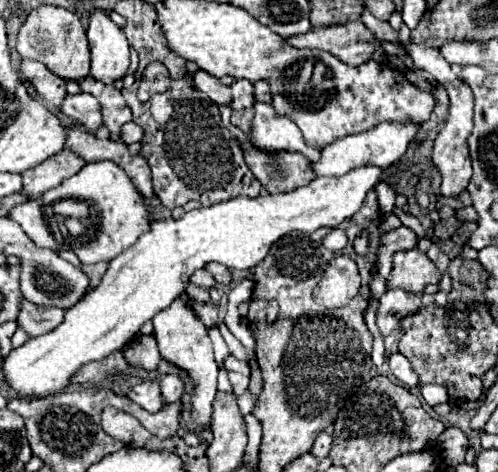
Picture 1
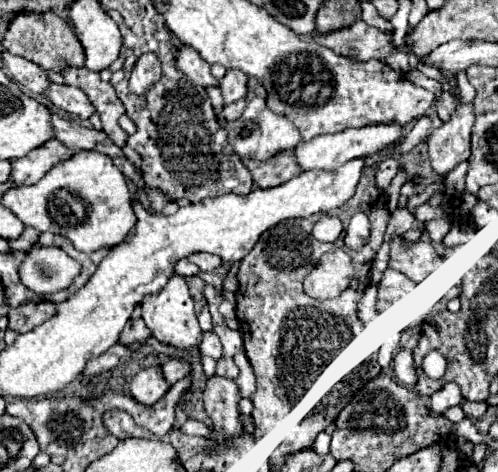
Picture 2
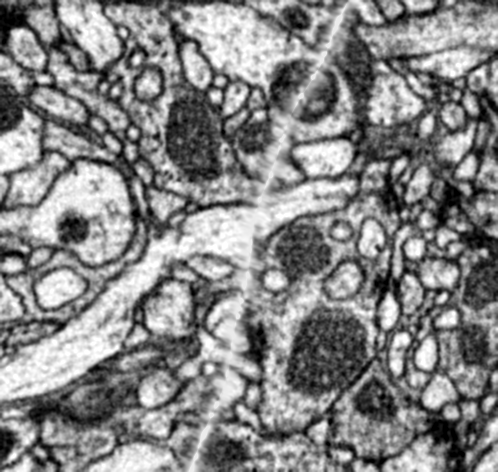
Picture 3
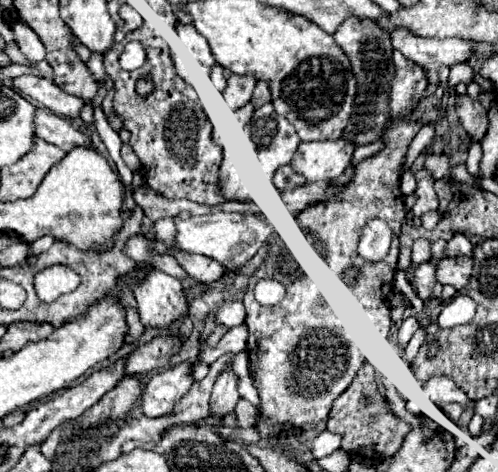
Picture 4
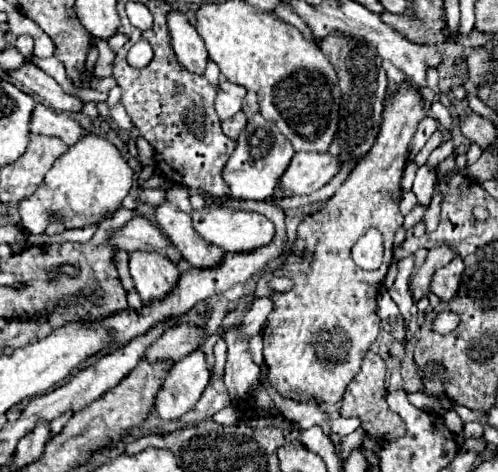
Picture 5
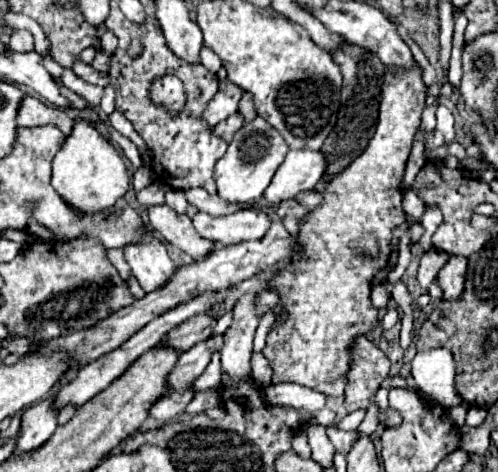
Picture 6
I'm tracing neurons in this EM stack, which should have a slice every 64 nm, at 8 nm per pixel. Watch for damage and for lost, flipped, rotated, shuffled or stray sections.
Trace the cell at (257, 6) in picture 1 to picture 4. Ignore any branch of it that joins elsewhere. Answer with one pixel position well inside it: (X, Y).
(329, 13)

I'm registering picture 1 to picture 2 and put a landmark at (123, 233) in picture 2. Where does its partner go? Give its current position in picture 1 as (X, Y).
(130, 241)

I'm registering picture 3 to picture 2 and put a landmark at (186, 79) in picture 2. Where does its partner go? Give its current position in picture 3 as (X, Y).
(194, 90)

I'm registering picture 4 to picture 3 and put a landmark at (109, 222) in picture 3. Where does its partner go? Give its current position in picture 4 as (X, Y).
(104, 220)

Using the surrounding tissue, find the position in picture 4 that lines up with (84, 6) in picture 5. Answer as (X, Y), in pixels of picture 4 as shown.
(75, 8)

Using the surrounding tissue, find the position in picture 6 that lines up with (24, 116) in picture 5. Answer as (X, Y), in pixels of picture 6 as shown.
(22, 113)

